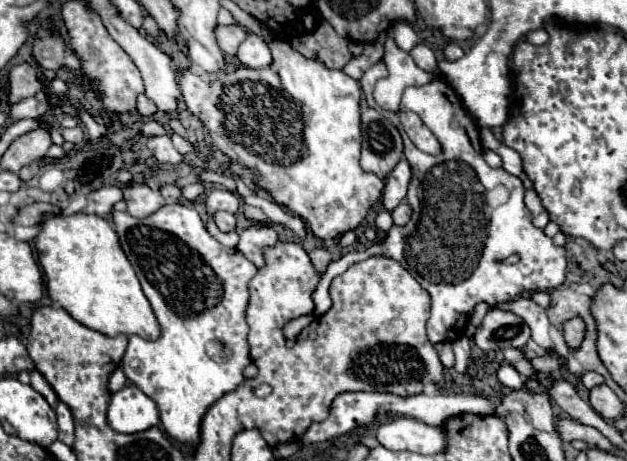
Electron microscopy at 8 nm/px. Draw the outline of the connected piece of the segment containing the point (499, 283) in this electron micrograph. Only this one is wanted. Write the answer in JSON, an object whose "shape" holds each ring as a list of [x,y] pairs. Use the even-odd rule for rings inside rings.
{"shape":[[[438,78],[420,88],[410,86],[404,90],[400,110],[416,112],[430,128],[430,132],[436,134],[438,142],[444,148],[440,156],[422,154],[404,134],[398,114],[384,112],[384,116],[402,132],[404,156],[412,166],[412,190],[416,194],[408,192],[408,202],[412,208],[412,218],[408,224],[414,224],[416,230],[402,240],[400,248],[392,248],[392,240],[382,240],[378,244],[372,244],[364,252],[354,250],[344,254],[340,260],[330,262],[314,292],[314,312],[324,314],[330,310],[332,298],[328,294],[328,288],[338,274],[344,274],[348,266],[372,256],[386,256],[400,262],[428,290],[432,298],[428,340],[432,344],[462,336],[468,324],[468,314],[478,302],[488,302],[490,306],[496,306],[500,302],[510,302],[524,292],[558,288],[564,282],[566,274],[564,248],[556,246],[552,238],[544,234],[544,230],[532,224],[532,214],[524,204],[526,190],[522,186],[522,180],[508,174],[504,168],[494,170],[484,162],[478,126],[464,112],[454,90]],[[498,184],[504,184],[510,190],[510,200],[504,206],[496,208],[496,216],[488,218],[482,212],[482,194],[484,190],[490,190]],[[514,252],[520,254],[518,264],[500,264],[506,256]]]}

